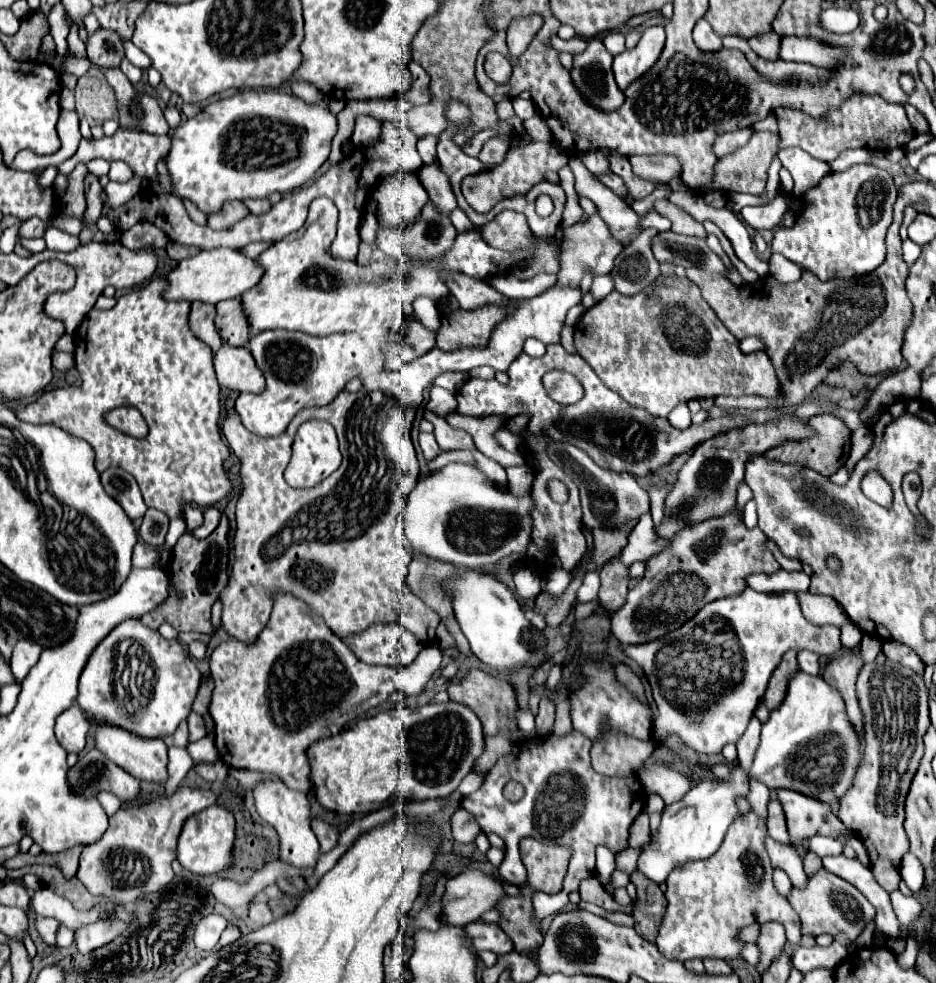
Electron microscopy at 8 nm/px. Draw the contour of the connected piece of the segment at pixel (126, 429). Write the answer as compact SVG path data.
M120 407L120 409L114 409L106 415L108 423L116 429L120 429L122 433L126 435L132 435L132 437L144 437L148 433L148 425L144 421L144 417L136 411L136 409L128 409L128 407Z

